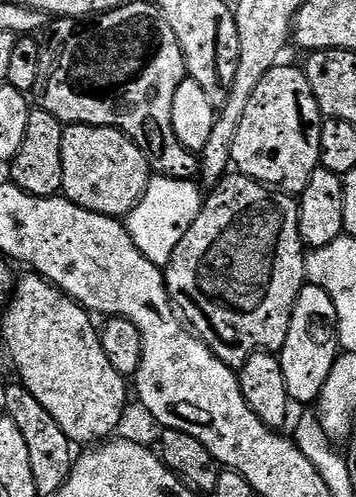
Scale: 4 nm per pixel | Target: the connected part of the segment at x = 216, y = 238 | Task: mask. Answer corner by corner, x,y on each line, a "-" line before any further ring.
227,174
219,184
213,185
211,192
214,193
203,199
199,217
184,234
184,238
180,239
180,244
176,246
176,250
172,251
171,260
164,267
166,289
170,295
170,303
180,313
183,321
189,325
194,335
210,347
217,360
224,362
229,368
238,370
253,352
281,353
284,342
288,338
288,326
292,318
292,310
296,306
296,298
308,282
306,279
306,252
300,238
298,202
293,195
271,190
267,185
241,174

